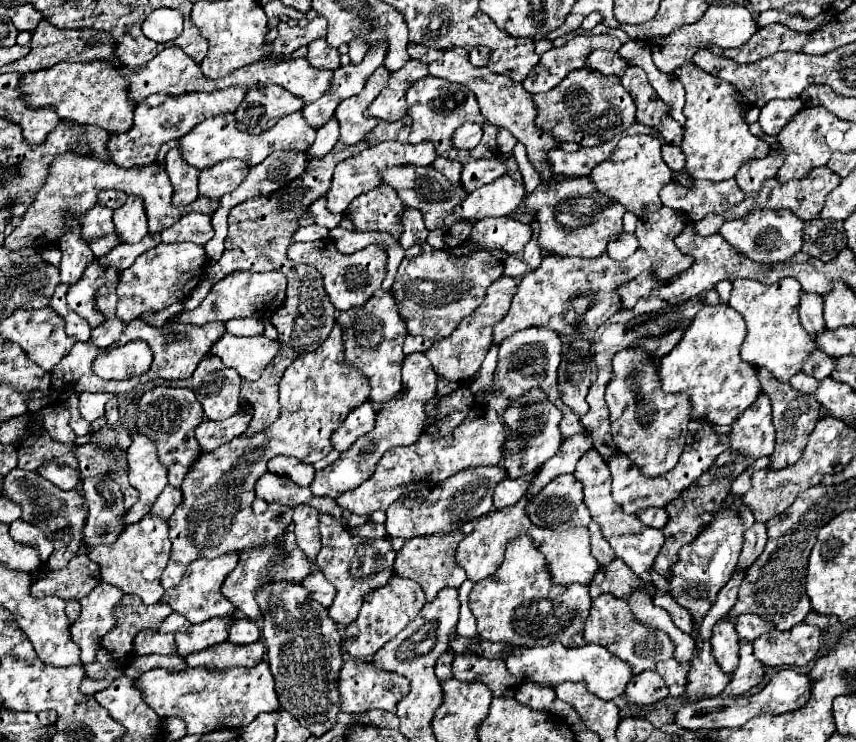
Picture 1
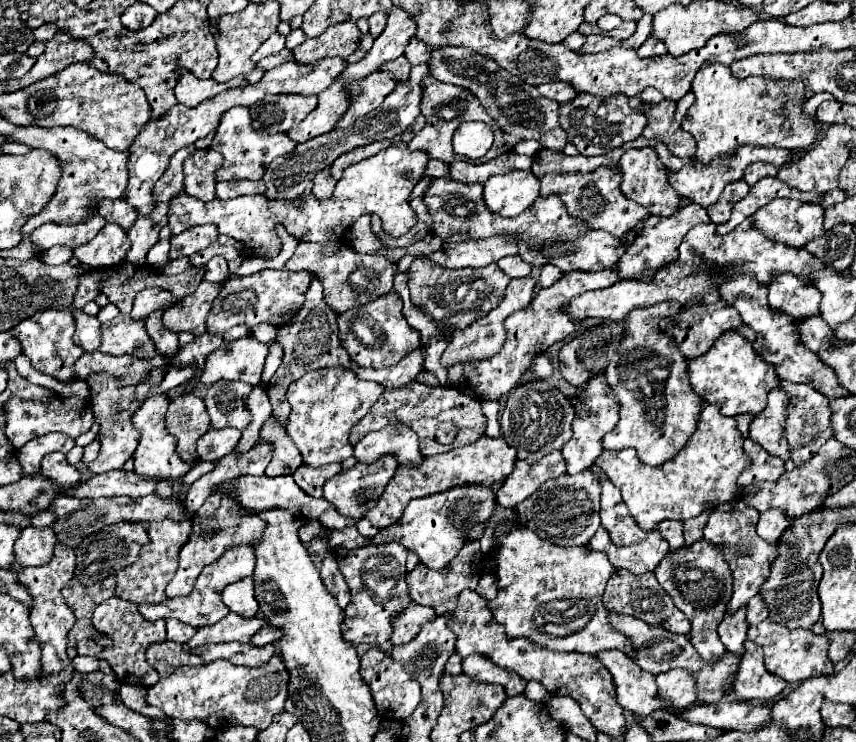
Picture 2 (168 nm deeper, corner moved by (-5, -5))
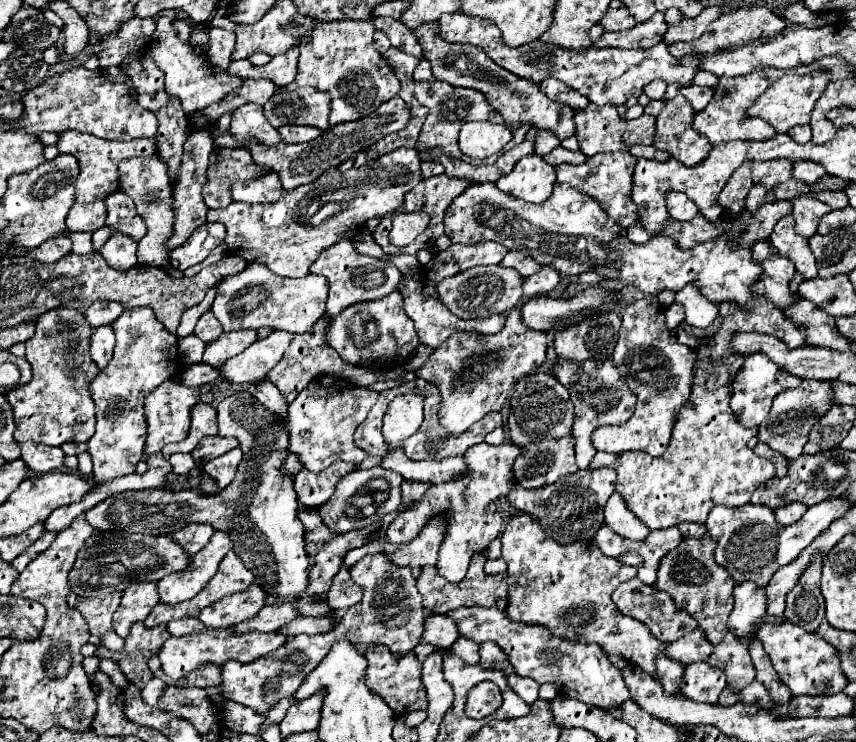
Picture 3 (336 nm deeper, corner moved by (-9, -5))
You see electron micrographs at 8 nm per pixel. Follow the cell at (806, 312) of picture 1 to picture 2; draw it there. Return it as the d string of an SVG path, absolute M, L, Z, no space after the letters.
M774 274L768 286L768 302L794 318L806 318L820 314L820 292L812 286L802 286L792 274Z

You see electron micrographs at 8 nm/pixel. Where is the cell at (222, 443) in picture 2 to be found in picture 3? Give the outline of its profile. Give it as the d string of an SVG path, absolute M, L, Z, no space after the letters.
M204 436L204 440L200 440L200 444L196 446L196 450L192 452L192 458L196 462L198 468L204 468L204 464L212 458L218 458L226 452L230 452L232 448L238 446L236 438L222 438L222 436Z

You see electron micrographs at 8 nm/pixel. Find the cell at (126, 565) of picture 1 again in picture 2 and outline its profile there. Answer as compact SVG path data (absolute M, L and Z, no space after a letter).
M162 520L162 522L152 522L148 526L148 536L150 544L146 544L140 552L140 560L122 572L116 574L116 596L122 600L128 600L132 604L144 604L144 602L164 602L166 594L164 588L172 580L172 576L178 570L178 554L180 548L188 542L192 534L192 522L184 520L180 524L172 524L172 520Z

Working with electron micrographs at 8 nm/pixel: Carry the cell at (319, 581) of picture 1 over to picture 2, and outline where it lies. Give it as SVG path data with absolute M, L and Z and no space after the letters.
M328 554L328 556L322 560L320 574L322 574L322 582L324 582L326 590L338 600L338 606L340 606L340 608L346 608L348 602L350 602L350 588L348 588L344 576L340 574L338 564L336 564L336 558L334 558L332 554Z

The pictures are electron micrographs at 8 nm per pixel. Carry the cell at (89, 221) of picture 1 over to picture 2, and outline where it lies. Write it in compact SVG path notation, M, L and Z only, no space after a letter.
M106 224L96 240L74 248L74 258L78 258L78 262L86 268L108 268L124 262L128 250L130 246L126 232L116 228L116 224Z

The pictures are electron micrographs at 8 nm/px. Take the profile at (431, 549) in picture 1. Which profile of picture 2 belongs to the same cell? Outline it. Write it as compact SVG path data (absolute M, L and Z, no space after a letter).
M468 542L462 546L462 550L458 552L458 556L448 564L448 572L440 572L440 570L430 570L424 564L418 564L408 576L408 588L410 588L410 596L412 602L420 604L420 606L430 606L436 610L438 616L444 616L448 612L452 612L456 608L456 600L458 594L464 588L474 590L478 580L482 576L482 554L480 554L480 544L478 542Z

